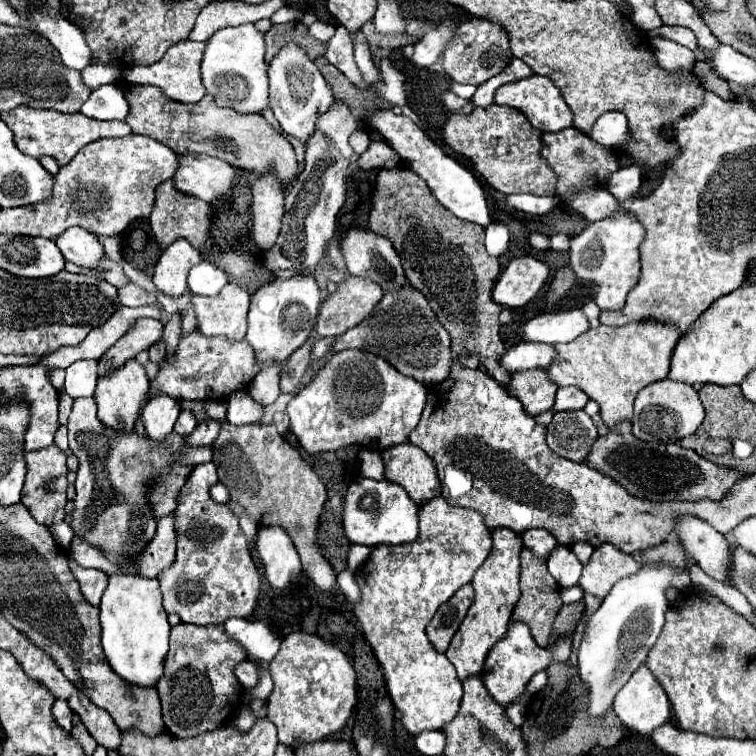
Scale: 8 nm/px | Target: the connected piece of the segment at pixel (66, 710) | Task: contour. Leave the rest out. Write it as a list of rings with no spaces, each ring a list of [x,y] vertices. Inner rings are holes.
[[[57,699],[57,701],[55,701],[55,705],[53,705],[53,717],[55,717],[55,721],[57,721],[63,729],[71,729],[73,711],[71,711],[71,707],[67,705],[67,701],[63,701],[63,699]]]

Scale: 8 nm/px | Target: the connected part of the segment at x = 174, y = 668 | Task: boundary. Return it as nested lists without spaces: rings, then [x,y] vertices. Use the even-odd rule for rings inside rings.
[[[181,623],[173,627],[165,677],[157,685],[167,731],[175,737],[187,739],[227,725],[233,717],[233,701],[241,691],[235,677],[235,665],[245,659],[245,649],[225,635],[223,625],[197,627]]]

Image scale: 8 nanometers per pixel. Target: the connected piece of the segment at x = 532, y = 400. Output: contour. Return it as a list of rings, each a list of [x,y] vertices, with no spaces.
[[[531,369],[513,373],[511,389],[507,391],[521,401],[529,415],[539,415],[553,409],[557,389],[559,387],[549,379],[545,369]]]

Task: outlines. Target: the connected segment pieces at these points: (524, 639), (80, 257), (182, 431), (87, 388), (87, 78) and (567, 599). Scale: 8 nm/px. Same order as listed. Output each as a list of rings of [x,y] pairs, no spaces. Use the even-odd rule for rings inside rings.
[[[509,623],[509,631],[505,633],[505,637],[489,651],[485,667],[481,671],[481,679],[487,691],[493,695],[493,699],[505,707],[523,695],[523,689],[535,671],[547,669],[551,661],[567,661],[571,649],[573,649],[573,635],[559,637],[559,641],[551,649],[547,649],[547,647],[539,647],[533,641],[529,627],[525,623]]]
[[[79,227],[67,229],[59,239],[55,239],[55,243],[67,261],[85,269],[97,269],[99,261],[105,257],[99,237]]]
[[[181,411],[177,423],[175,423],[175,433],[181,437],[187,437],[193,433],[193,429],[197,427],[197,419],[191,411]]]
[[[77,361],[67,367],[65,393],[73,399],[93,397],[97,383],[97,361]]]
[[[87,65],[87,69],[81,71],[81,79],[91,91],[107,83],[117,83],[119,75],[121,69],[115,69],[115,65]]]
[[[575,585],[575,587],[565,587],[565,589],[559,591],[559,595],[561,595],[561,601],[563,601],[563,603],[573,603],[573,601],[583,599],[583,591],[579,589],[579,585]]]

